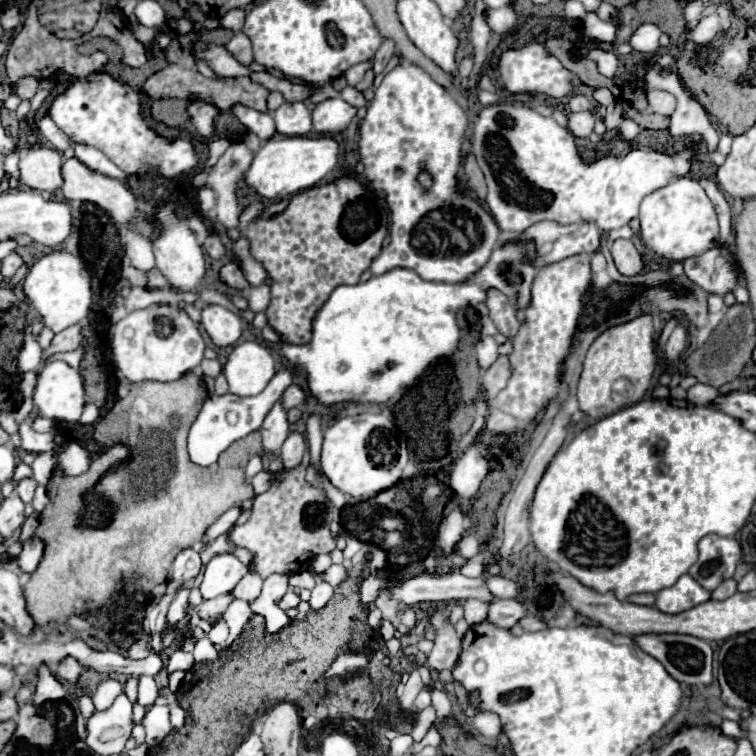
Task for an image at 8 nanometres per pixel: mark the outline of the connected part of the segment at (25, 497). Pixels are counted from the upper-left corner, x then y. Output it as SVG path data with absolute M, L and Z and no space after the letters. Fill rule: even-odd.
M25 478L25 480L21 480L21 482L15 486L15 494L17 494L25 504L27 504L27 502L33 500L35 486L37 486L37 482L35 482L33 478Z

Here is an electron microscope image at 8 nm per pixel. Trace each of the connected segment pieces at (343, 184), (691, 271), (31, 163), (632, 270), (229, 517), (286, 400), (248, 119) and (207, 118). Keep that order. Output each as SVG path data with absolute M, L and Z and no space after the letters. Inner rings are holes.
M341 176L335 182L307 188L293 196L289 208L273 218L257 218L263 204L253 202L239 218L239 230L251 240L251 256L265 268L273 280L271 304L265 310L269 326L289 344L307 344L311 340L311 320L329 298L329 292L341 284L357 284L359 276L379 256L383 238L387 236L387 220L381 212L377 196L351 176Z
M711 248L699 258L685 260L685 274L709 294L725 296L737 284L737 272L729 248Z
M45 146L39 150L31 150L19 160L19 180L33 190L55 192L63 184L61 164L63 156L53 148Z
M615 240L611 244L611 256L613 256L617 270L623 276L635 276L645 270L641 254L637 252L637 248L631 240Z
M233 506L233 508L229 508L209 530L207 530L207 534L205 534L205 542L213 542L217 536L221 536L223 532L227 532L233 524L235 524L235 520L241 516L241 506Z
M291 384L291 386L283 392L283 396L281 396L281 404L283 404L285 410L291 410L291 408L295 408L295 406L301 406L303 402L305 402L305 392L303 392L299 386L295 386L295 384Z
M233 106L231 112L239 118L239 122L243 125L249 125L249 130L255 132L259 136L259 140L271 140L277 136L277 130L275 130L275 122L273 122L273 116L269 112L257 112L253 108L247 108L247 106Z
M193 100L193 104L189 106L189 116L191 122L197 130L197 134L201 134L203 138L215 138L215 126L213 126L213 118L219 114L219 108L215 108L213 104L207 104L203 100Z

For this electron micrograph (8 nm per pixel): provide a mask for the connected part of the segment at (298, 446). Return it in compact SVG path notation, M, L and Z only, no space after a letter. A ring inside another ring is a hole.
M291 432L289 438L285 440L285 444L281 446L281 462L283 462L283 468L289 470L289 468L297 468L301 464L301 458L305 454L305 438L299 434L299 432Z

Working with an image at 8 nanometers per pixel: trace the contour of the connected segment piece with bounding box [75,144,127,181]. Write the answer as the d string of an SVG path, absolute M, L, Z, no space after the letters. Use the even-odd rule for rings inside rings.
M75 144L75 156L77 156L85 166L89 166L89 168L95 170L95 172L101 172L101 174L105 176L118 178L122 181L127 178L126 173L119 170L105 154L99 152L97 148L83 146L83 144Z

